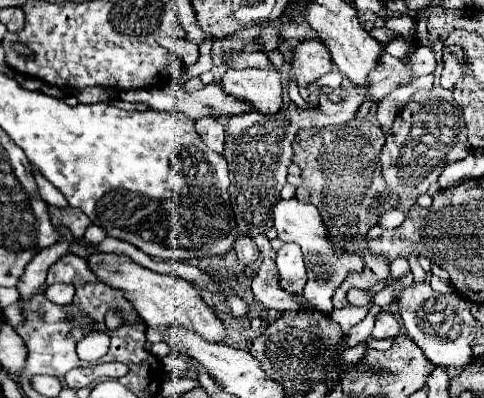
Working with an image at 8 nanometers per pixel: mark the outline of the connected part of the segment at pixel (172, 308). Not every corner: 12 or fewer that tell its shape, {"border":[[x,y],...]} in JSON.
{"border":[[92,253],[100,281],[122,289],[152,325],[226,345],[222,321],[186,279],[114,253]]}

